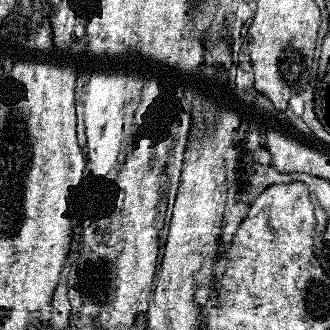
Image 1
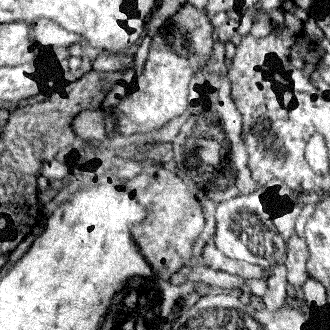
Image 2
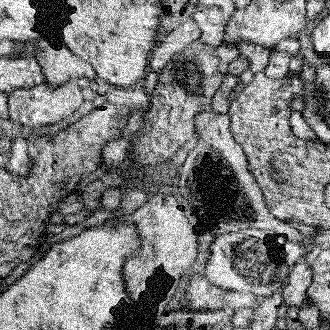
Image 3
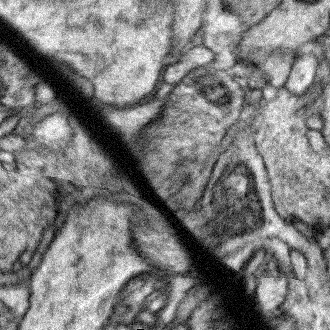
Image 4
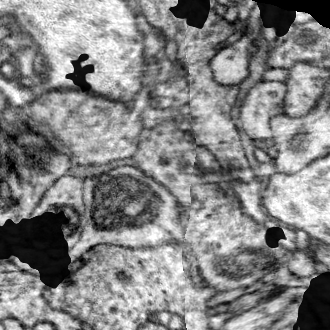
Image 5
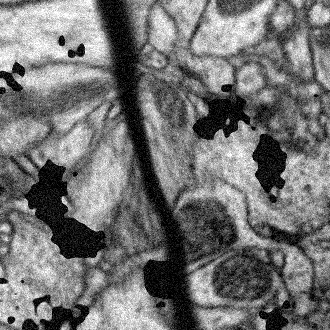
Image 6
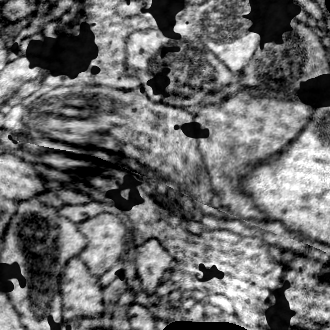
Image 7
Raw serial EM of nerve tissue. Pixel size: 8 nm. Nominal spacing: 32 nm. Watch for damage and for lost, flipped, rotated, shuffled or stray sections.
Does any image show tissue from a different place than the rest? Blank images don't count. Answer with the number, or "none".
1

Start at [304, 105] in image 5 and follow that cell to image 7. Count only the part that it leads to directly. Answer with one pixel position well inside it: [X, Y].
[79, 296]

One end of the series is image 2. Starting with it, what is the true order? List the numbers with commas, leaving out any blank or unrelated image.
2, 3, 4, 5, 6, 7

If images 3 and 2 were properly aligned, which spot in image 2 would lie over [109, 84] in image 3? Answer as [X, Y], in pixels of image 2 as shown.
[101, 52]

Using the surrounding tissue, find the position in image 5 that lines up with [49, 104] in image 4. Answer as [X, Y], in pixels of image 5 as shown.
[264, 76]

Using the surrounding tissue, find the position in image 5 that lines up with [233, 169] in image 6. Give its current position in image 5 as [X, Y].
[165, 258]

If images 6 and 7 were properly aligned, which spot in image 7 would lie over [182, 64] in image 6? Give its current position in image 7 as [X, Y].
[2, 98]

